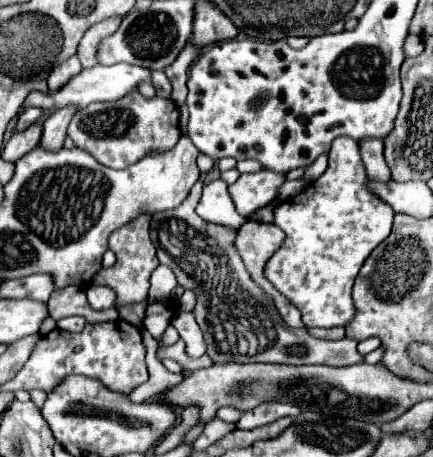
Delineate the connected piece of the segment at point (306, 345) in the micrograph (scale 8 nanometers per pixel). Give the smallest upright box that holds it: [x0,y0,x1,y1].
[150,181,364,367]

